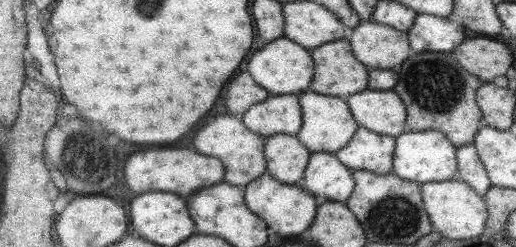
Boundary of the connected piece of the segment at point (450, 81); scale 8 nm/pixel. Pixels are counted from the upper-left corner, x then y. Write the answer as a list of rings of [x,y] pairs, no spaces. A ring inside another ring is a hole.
[[[453,51],[448,54],[410,52],[397,68],[398,80],[392,90],[404,104],[407,130],[442,132],[455,147],[473,142],[477,130],[483,124],[480,109],[475,102],[475,92],[482,81],[477,76],[468,74],[458,64]]]

